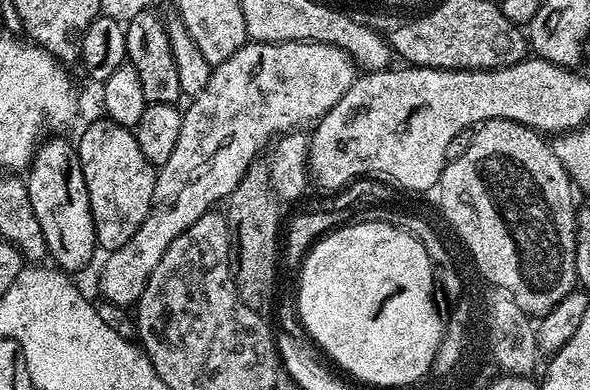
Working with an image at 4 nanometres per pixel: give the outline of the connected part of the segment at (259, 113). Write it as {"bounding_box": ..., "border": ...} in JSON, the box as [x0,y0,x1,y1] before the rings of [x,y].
{"bounding_box":[98,41,360,307],"border":[[[247,41],[228,60],[213,67],[206,90],[192,98],[190,107],[182,110],[180,137],[172,156],[162,166],[157,167],[154,176],[152,204],[144,224],[136,228],[136,236],[128,240],[119,250],[105,255],[102,275],[98,278],[98,290],[107,302],[133,307],[144,292],[156,264],[168,252],[168,246],[200,216],[204,216],[218,201],[229,199],[230,193],[240,184],[250,165],[259,157],[262,149],[269,147],[279,136],[297,131],[305,122],[317,123],[352,88],[360,70],[348,52],[323,42],[256,42]]]}

